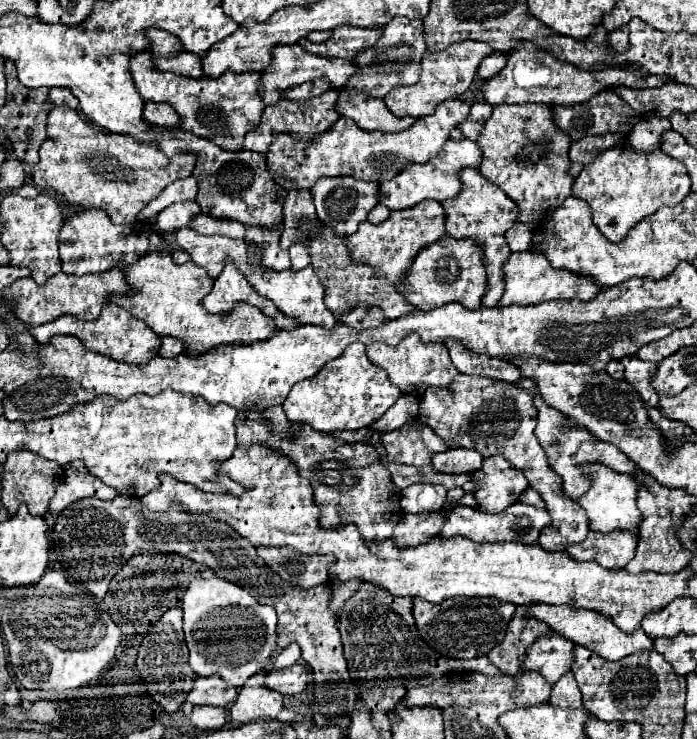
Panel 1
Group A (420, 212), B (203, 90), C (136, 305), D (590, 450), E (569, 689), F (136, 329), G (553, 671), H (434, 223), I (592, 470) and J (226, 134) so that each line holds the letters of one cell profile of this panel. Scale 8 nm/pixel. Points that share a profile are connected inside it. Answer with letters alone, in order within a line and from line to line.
A H
B J
C
D
E
F
G
I

